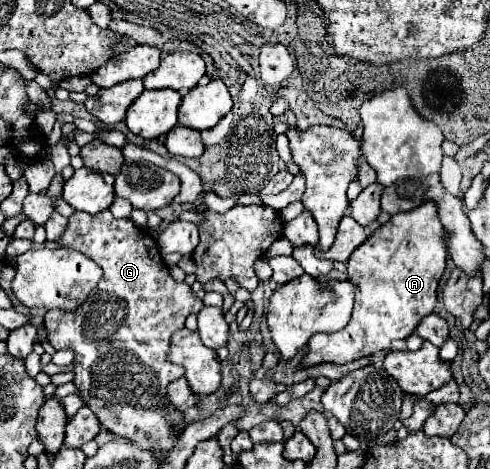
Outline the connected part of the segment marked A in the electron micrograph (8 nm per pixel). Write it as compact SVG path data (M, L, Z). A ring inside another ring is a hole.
M429 201L409 213L397 213L389 223L381 225L367 241L353 253L347 261L347 277L355 285L355 309L349 325L337 333L325 335L317 333L309 341L309 353L305 355L305 365L333 361L333 363L351 363L361 357L373 355L377 351L387 349L387 339L407 339L419 325L419 321L433 313L437 303L437 285L445 271L445 231L441 229L441 221L437 221L435 205Z

